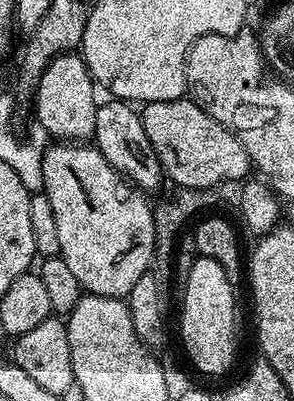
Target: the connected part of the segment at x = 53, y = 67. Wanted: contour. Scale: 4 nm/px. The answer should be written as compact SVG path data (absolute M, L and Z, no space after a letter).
M66 53L57 55L49 64L47 69L39 77L37 86L32 92L33 111L37 114L36 122L40 124L49 137L57 141L89 141L94 138L96 109L99 104L97 97L98 88L93 82L93 74L87 69L84 59L77 53Z

